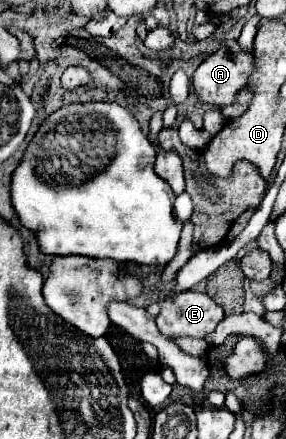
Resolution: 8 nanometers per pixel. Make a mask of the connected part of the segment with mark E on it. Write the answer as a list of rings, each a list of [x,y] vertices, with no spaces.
[[[157,290],[153,298],[161,304],[157,326],[165,338],[205,338],[225,316],[223,308],[217,302],[213,302],[207,294],[199,294],[193,290],[187,290],[173,300],[169,300],[165,292]]]

